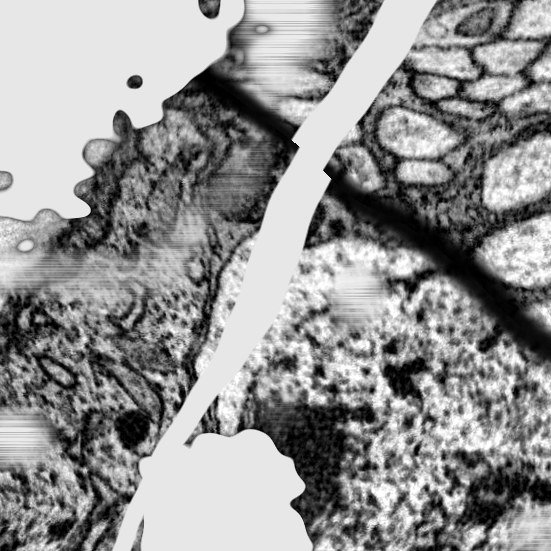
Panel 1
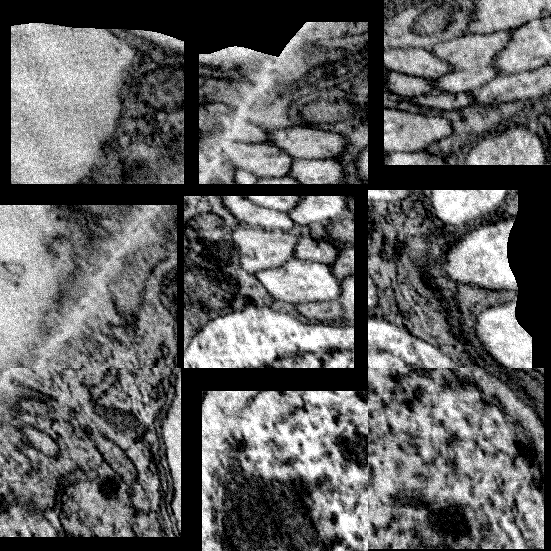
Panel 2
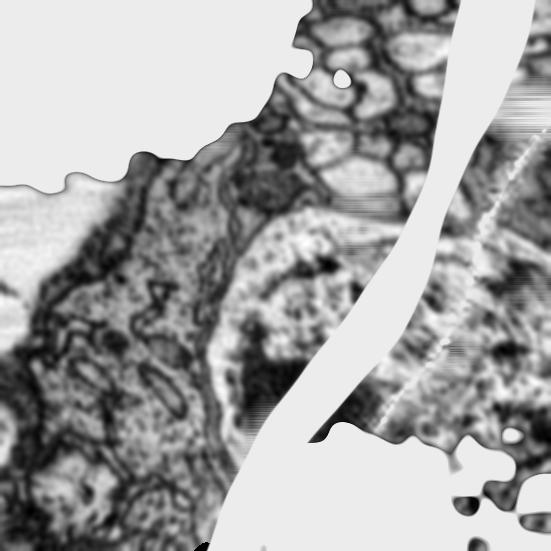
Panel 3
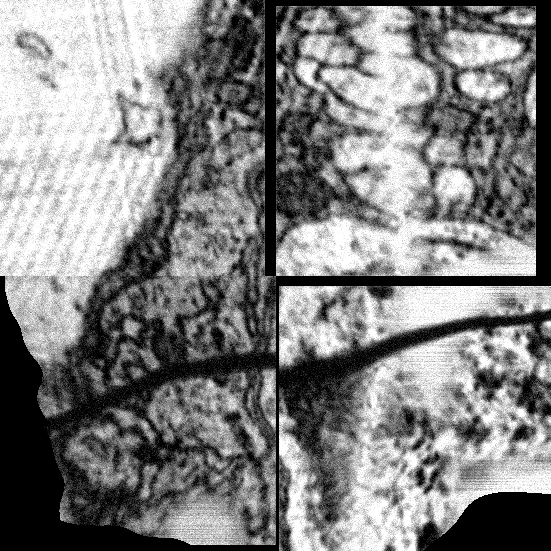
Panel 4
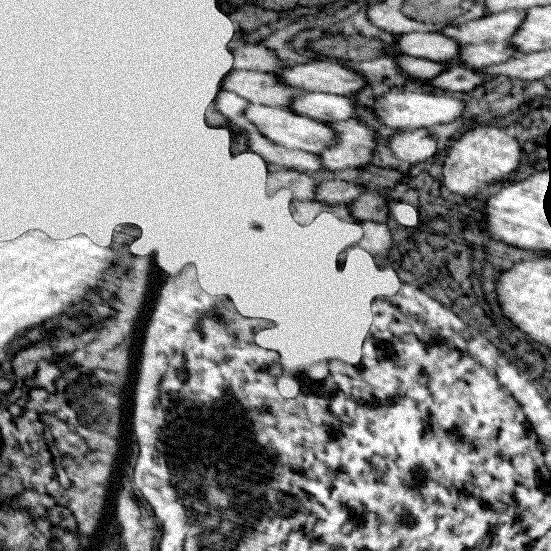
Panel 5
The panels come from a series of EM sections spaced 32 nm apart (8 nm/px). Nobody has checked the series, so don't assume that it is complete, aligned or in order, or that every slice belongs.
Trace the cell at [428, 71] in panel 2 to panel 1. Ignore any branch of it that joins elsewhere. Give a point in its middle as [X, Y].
[456, 63]

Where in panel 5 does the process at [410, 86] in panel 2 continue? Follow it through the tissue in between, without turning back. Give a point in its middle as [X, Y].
[424, 69]

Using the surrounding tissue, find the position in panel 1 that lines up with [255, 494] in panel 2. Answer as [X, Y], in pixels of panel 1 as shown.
[288, 416]

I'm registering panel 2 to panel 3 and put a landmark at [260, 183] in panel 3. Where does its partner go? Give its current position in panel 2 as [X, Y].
[199, 280]

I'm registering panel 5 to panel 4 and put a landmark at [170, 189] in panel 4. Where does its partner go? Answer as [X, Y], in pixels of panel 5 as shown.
[117, 245]

